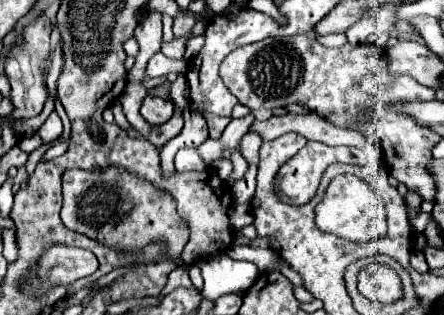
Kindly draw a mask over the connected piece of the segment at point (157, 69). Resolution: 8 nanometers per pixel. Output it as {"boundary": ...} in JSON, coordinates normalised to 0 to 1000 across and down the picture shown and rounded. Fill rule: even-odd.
{"boundary":[[[349,171],[336,203],[331,203],[331,241],[336,248],[354,248],[354,241],[367,241],[367,235],[385,235],[385,229],[417,229],[421,216],[421,197],[417,190],[385,190],[367,171]]]}

